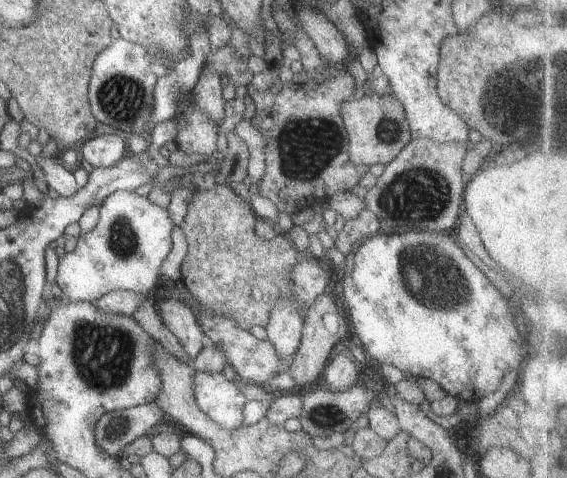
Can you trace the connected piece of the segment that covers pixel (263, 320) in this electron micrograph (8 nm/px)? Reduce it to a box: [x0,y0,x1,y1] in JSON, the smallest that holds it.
[180,184,303,330]

